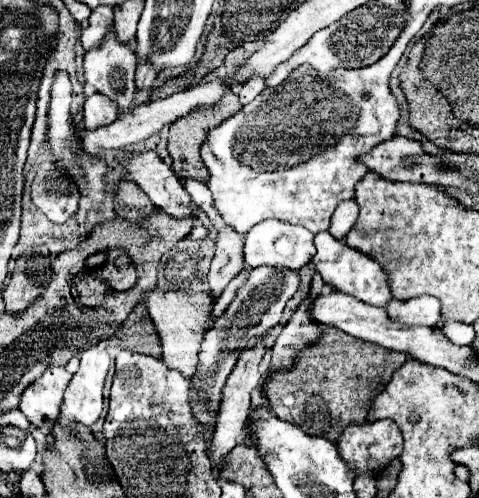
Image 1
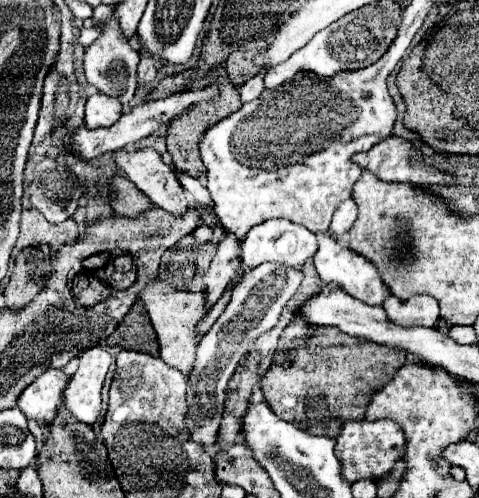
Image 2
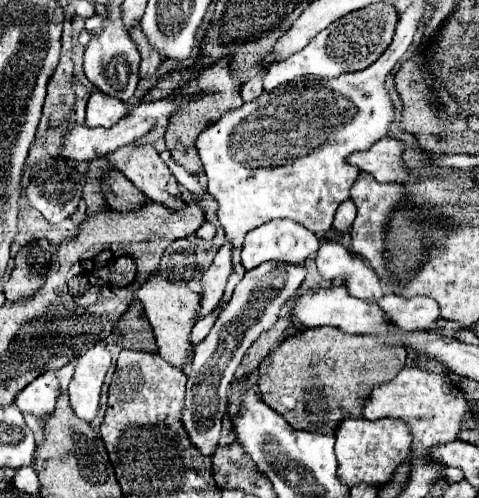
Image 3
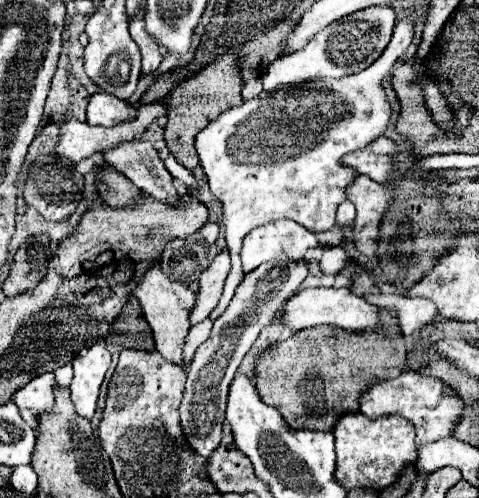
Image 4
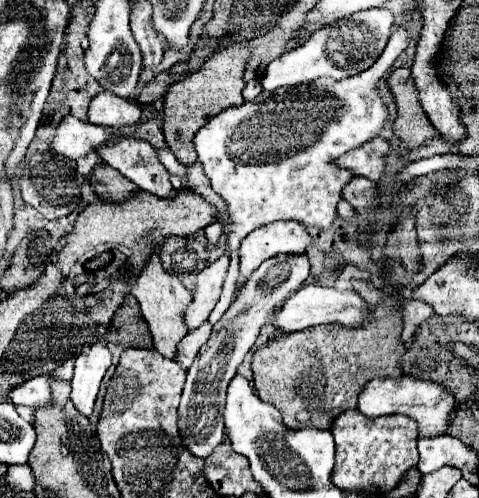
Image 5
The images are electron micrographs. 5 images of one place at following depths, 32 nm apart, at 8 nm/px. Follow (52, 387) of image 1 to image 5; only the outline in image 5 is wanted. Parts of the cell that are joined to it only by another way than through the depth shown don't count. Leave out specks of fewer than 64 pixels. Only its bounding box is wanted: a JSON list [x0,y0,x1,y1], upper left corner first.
[10,374,52,410]

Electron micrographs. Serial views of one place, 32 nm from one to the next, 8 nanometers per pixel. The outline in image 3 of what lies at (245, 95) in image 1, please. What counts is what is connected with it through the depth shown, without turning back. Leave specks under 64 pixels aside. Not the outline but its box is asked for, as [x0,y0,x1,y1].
[240,76,264,102]

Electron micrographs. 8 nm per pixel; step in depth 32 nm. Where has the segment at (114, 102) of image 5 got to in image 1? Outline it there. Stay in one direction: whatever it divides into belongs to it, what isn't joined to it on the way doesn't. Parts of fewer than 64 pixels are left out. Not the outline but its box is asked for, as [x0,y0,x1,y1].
[84,94,118,130]

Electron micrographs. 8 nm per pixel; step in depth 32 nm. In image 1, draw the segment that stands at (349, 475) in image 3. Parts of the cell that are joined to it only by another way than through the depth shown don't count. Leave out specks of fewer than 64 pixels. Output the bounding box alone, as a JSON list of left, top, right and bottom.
[338,420,402,474]

